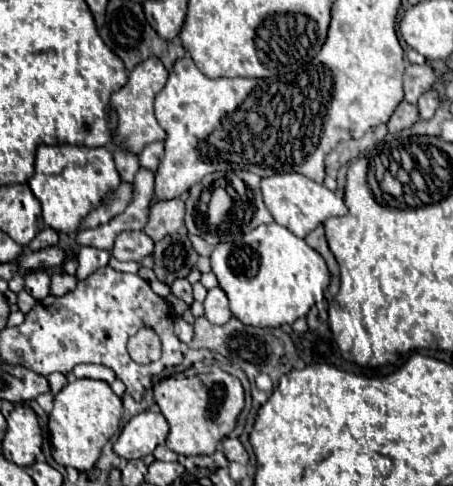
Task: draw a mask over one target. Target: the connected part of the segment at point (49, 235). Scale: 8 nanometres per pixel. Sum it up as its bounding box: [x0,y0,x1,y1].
[29,228,59,252]

